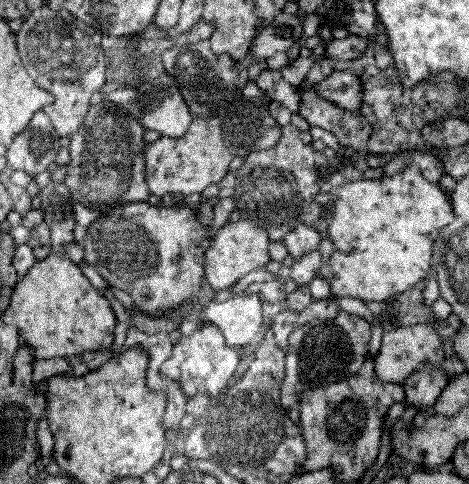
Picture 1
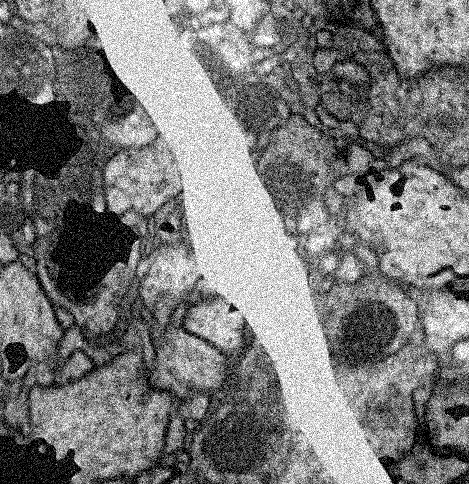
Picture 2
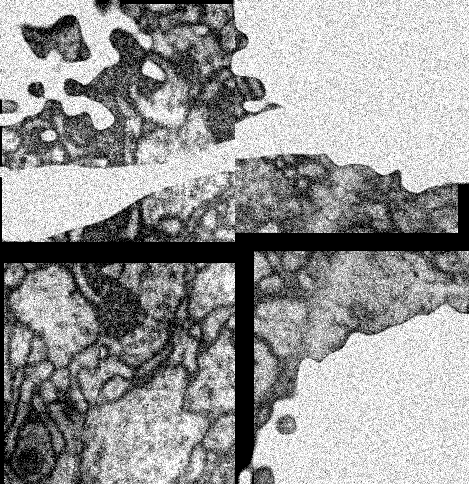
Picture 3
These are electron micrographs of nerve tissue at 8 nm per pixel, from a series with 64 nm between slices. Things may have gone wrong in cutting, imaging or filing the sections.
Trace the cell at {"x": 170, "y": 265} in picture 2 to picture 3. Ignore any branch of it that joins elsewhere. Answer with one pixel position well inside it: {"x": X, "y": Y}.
{"x": 224, "y": 283}

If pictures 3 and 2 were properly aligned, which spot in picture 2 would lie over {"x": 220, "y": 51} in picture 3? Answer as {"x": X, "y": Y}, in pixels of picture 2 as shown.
{"x": 249, "y": 48}

